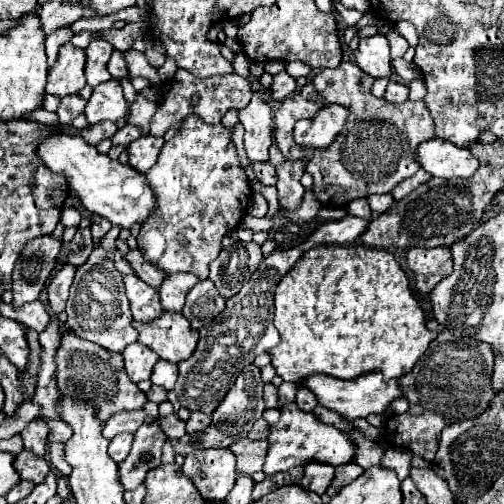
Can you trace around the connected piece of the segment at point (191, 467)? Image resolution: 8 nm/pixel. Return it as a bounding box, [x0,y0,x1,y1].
[182,448,236,500]

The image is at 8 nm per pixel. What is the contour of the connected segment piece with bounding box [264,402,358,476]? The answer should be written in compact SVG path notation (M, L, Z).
M296 402L284 404L278 424L270 426L268 442L270 442L270 448L268 448L268 456L266 456L266 464L264 464L264 472L268 476L288 470L302 462L310 462L310 460L340 466L340 464L352 462L356 456L356 450L358 450L358 444L354 442L354 438L350 434L338 430L332 424L320 422L320 418L314 412L300 410L296 406Z

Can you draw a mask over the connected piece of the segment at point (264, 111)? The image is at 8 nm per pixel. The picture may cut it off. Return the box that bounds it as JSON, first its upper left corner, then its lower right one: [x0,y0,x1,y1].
[240,90,274,162]

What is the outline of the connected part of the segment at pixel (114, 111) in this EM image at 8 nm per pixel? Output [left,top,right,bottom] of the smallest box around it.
[84,78,128,124]

